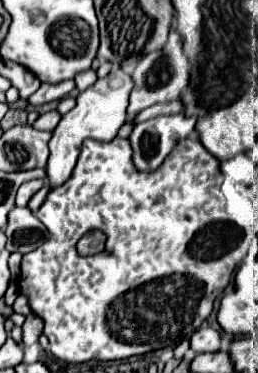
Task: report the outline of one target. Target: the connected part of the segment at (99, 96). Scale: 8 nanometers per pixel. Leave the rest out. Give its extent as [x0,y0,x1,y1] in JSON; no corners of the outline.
[47,71,133,187]

